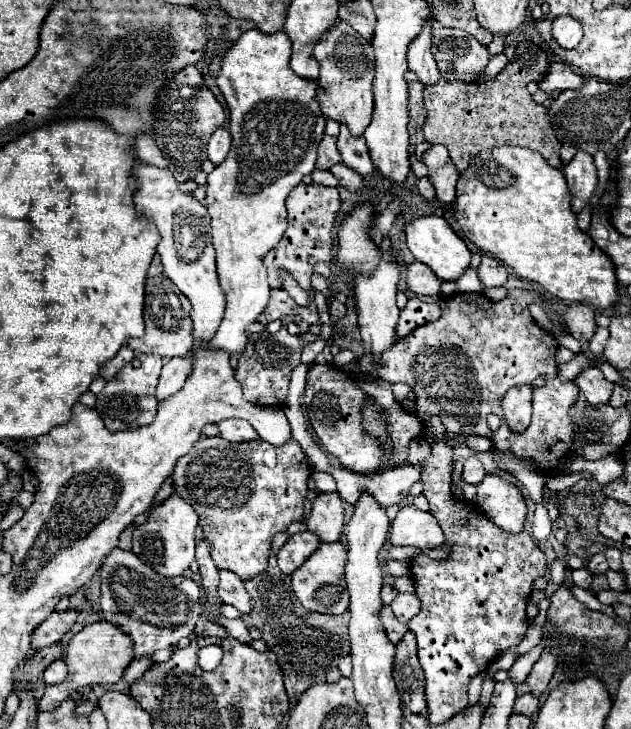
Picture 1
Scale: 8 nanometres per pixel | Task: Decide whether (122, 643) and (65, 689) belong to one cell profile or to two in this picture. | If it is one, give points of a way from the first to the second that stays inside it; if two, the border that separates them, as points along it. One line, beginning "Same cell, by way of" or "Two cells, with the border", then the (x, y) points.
Same cell, by way of (108, 648)

